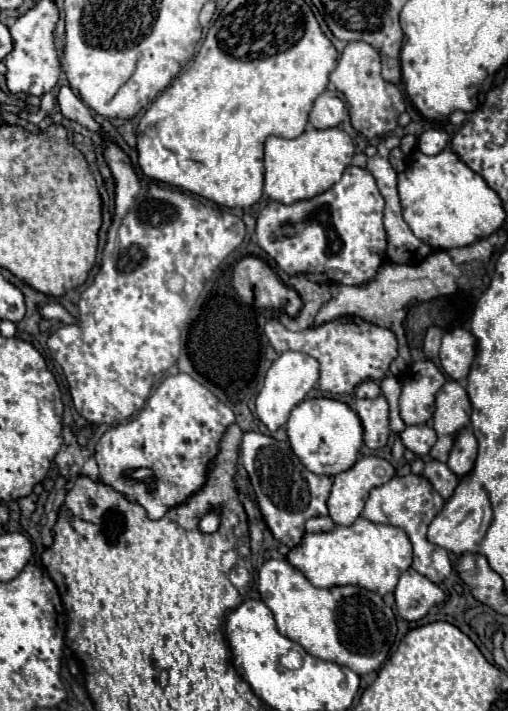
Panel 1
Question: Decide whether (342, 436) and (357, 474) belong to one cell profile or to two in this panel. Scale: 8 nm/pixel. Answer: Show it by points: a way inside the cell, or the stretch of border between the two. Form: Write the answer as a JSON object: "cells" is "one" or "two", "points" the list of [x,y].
{"cells":"two","points":[[332,479],[336,475],[339,475],[340,473],[343,473],[344,471],[350,469],[350,467],[354,465],[357,459]]}

